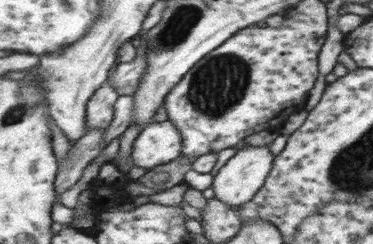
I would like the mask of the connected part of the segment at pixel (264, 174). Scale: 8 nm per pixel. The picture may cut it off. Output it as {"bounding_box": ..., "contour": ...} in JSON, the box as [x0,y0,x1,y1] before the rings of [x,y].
{"bounding_box":[211,145,275,210],"contour":[[[249,145],[237,148],[236,154],[218,171],[211,185],[214,198],[224,200],[232,209],[239,210],[246,203],[252,202],[260,190],[267,183],[275,166],[275,156],[270,151],[270,146],[252,147]]]}

